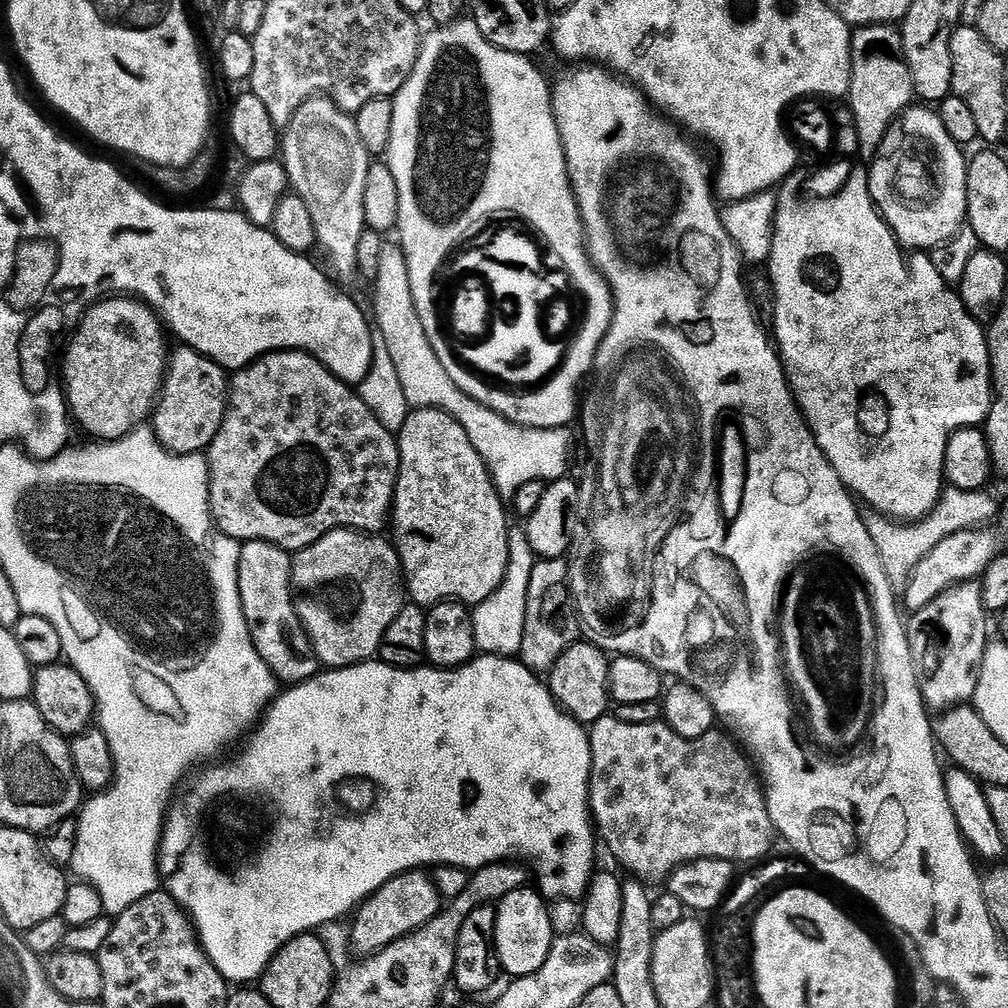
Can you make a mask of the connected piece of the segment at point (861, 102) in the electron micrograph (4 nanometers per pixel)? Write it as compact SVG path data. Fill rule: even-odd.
M866 24L857 27L852 33L852 77L850 78L846 104L854 114L861 157L875 157L876 152L880 149L880 144L890 130L890 126L904 115L913 100L912 79L908 63L904 60L904 43L900 37L900 28L890 24Z

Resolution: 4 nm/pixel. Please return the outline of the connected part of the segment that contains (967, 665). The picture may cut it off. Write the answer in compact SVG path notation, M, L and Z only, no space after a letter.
M976 582L956 584L934 598L930 606L911 613L910 619L906 624L910 654L916 663L924 703L933 709L947 710L971 701L978 686L980 663L990 643L990 616L984 607L984 588Z

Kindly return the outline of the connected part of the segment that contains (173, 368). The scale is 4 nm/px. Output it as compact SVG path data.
M187 346L177 349L171 353L164 387L154 409L154 431L168 451L177 456L195 456L212 445L228 413L230 376L209 356Z

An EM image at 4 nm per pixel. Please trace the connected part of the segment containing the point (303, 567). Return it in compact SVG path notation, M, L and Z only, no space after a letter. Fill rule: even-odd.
M338 528L336 531L326 534L318 542L314 542L308 548L295 553L292 562L292 591L296 598L296 609L304 623L304 629L312 638L312 648L316 652L316 659L325 669L348 668L351 664L363 664L371 661L379 653L382 638L386 638L386 630L394 618L398 618L398 610L402 610L406 603L406 581L404 579L404 567L400 564L400 556L391 543L384 541L380 534L358 532L351 528Z

